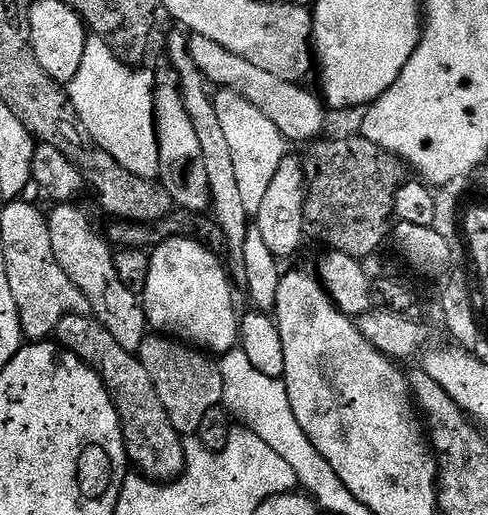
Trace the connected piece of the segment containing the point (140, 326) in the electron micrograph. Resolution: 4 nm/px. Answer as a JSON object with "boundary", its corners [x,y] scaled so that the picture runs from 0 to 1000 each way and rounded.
{"boundary":[[[127,394],[111,400],[111,410],[98,412],[100,450],[105,452],[105,483],[113,491],[113,507],[145,538],[152,553],[178,577],[178,584],[191,594],[189,617],[203,621],[252,670],[252,678],[275,685],[287,683],[301,649],[301,621],[291,583],[283,567],[270,557],[252,553],[244,546],[244,530],[236,530],[236,487],[221,462],[199,450],[191,425],[150,394]]]}

